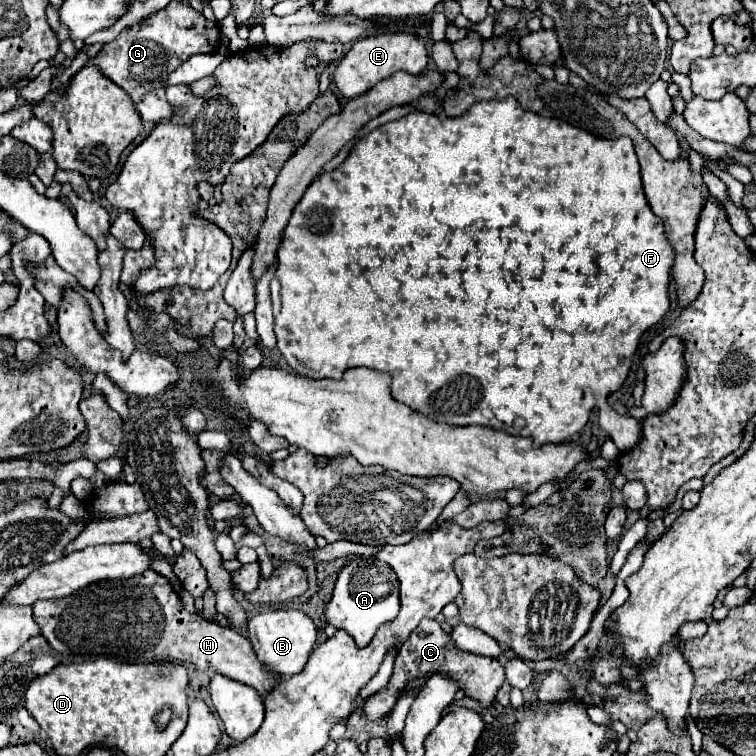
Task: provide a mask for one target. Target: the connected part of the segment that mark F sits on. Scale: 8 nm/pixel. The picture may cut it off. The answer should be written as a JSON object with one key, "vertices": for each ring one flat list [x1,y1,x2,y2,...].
{"vertices":[[503,98,503,100,491,100,491,102,477,102,475,106,471,106,471,110,467,110,465,114,461,114,459,118,439,118,437,114,423,114,423,112,411,112,399,120,387,122,383,126,379,126,377,130,373,130,371,134,367,134,365,138,361,138,351,154,347,156,347,160,333,172,323,174,321,178,317,178,305,192,305,196,301,198,301,202,295,206,293,216,285,228,283,240,279,244,279,250,276,252,279,258,279,266,270,283,273,314,275,319,274,331,277,334,277,348,283,354,283,358,287,360,287,364,299,372,301,376,307,378,341,378,345,370,349,368,357,368,357,366,365,366,365,368,375,368,381,372,387,372,393,378,391,390,393,396,407,404,409,408,429,416,435,422,443,422,443,424,451,424,451,426,467,426,467,424,479,424,479,426,491,426,497,430,505,430,505,432,515,432,513,424,517,418,525,420,525,428,521,432,521,436,531,436,533,438,533,446,539,448,547,442,565,442,569,440,573,434,577,434,589,420,591,410,597,406,597,398,607,398,611,392,617,392,629,370,631,370,631,362,633,362,633,354,637,352,639,340,643,336,643,332,647,332,651,326,655,326,657,322,663,320,663,316,669,310,669,280,671,280,671,266,673,266,673,248,665,238,663,232,663,222,651,212,651,208,647,206,645,194,643,194,643,186,641,186,641,174,639,174,639,162,633,150,633,142,629,138,617,138,617,140,603,140,597,138,593,134,587,134,585,130,579,130,571,124,553,120,553,118,543,118,535,112,527,112,519,106,519,102,515,102,515,98]]}

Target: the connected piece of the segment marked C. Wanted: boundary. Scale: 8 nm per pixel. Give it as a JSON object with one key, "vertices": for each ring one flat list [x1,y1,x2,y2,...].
{"vertices":[[423,620,413,632,411,638,401,646,397,658,395,658,395,666,393,666,393,674,387,682,385,688,381,688,379,692,375,692,373,696,369,696,363,706,361,706,361,714,363,718,367,718,369,722,375,722,383,716,387,716,393,706,397,704,399,696,409,692,413,686,413,680,421,680,423,684,433,676,433,674,445,674,447,678,455,680,459,690,465,692,467,698,477,700,481,706,491,706,491,702,495,700,495,694,499,692,499,688,505,682,505,670,501,666,499,660,495,658,487,658,487,656,475,656,471,652,459,650,451,636,445,634,439,624,435,620]]}

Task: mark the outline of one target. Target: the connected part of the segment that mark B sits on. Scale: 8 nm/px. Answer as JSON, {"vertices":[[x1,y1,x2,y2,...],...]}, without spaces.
{"vertices":[[269,610,253,616,249,620,249,640,251,646,257,652,257,658,263,660,263,668,279,678,291,678,303,670,315,640,317,640,317,628,313,620,299,612,299,610]]}

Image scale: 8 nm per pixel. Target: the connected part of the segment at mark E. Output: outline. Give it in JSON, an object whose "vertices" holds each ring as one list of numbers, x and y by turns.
{"vertices":[[397,28,389,30,387,34,377,34,377,36,367,36,363,40,357,40,351,50,347,52,347,56,343,60,339,60,335,72,333,72,333,82,339,90,339,94,347,100,359,96,359,94,365,94,367,90,371,90,377,82,389,78,391,74,403,70,403,72,409,72,413,76,421,74,427,66,427,50,425,50,425,44,409,34,409,32,401,32]]}

